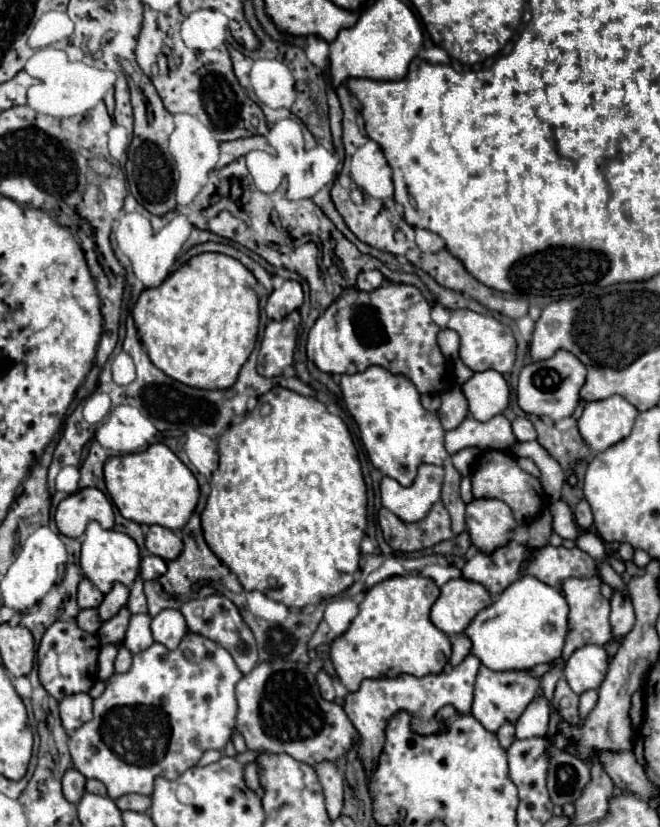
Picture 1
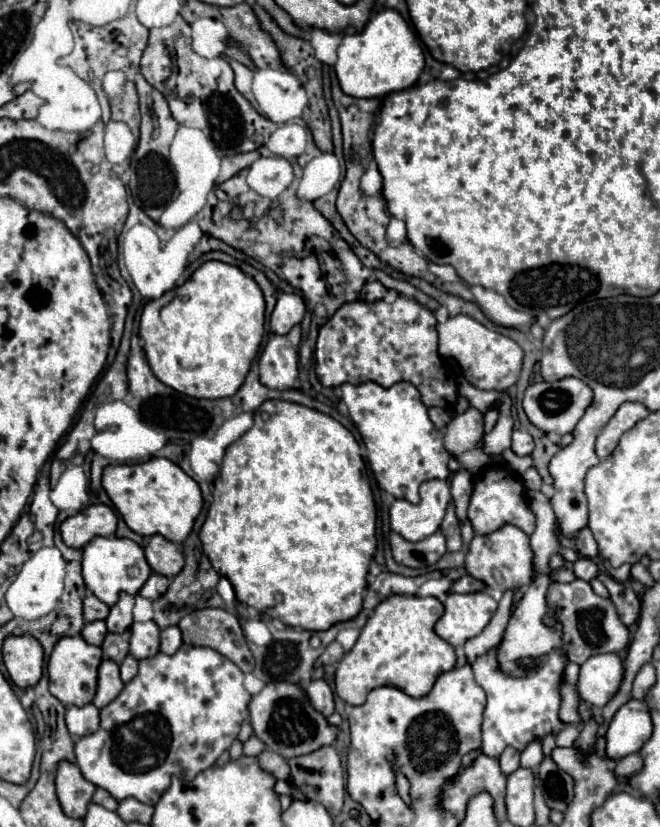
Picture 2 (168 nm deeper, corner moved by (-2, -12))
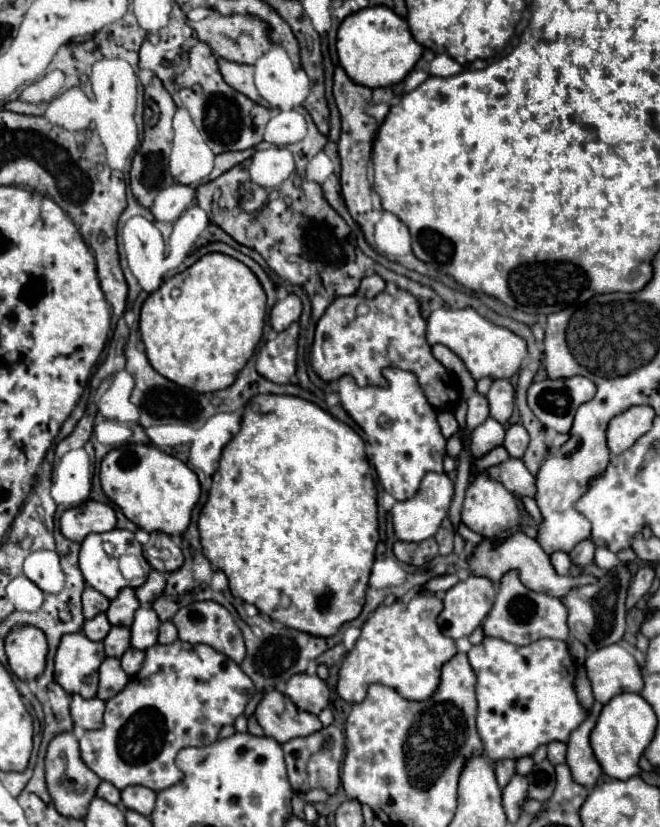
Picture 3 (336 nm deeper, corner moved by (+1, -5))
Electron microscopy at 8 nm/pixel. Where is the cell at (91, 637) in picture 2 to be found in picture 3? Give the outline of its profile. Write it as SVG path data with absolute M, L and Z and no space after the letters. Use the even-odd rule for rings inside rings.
M99 613L97 617L85 621L85 625L83 625L83 633L85 633L91 641L103 641L105 635L109 633L109 629L111 629L111 625L109 625L105 613Z

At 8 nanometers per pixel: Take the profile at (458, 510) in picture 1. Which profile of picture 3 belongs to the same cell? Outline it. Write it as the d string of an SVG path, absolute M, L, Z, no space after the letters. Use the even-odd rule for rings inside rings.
M445 517L445 521L441 523L441 529L437 531L435 539L439 543L439 555L449 555L453 553L453 535L455 535L455 529L453 529L453 523L449 517Z

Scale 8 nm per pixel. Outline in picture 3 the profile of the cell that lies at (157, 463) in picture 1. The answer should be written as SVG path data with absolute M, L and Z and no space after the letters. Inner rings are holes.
M127 443L109 451L101 461L99 479L105 495L129 521L147 533L163 531L167 535L183 535L201 493L197 475L181 459L153 445Z

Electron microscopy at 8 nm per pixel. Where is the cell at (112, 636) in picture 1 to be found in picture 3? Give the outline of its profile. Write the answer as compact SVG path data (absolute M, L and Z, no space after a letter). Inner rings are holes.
M111 627L111 631L103 639L105 655L119 659L131 647L129 645L129 637L131 637L131 631L127 627Z

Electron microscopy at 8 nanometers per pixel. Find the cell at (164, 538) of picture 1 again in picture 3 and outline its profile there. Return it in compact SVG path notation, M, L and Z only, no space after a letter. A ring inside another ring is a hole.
M153 533L151 543L143 547L143 555L149 561L149 565L161 573L171 573L183 565L181 549L163 533ZM149 549L153 549L151 555L147 553Z

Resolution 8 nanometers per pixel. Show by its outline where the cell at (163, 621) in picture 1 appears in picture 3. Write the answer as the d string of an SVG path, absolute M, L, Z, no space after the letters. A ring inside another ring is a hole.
M165 621L161 623L161 629L159 629L159 643L163 645L169 645L177 641L177 627L171 623L171 621Z

